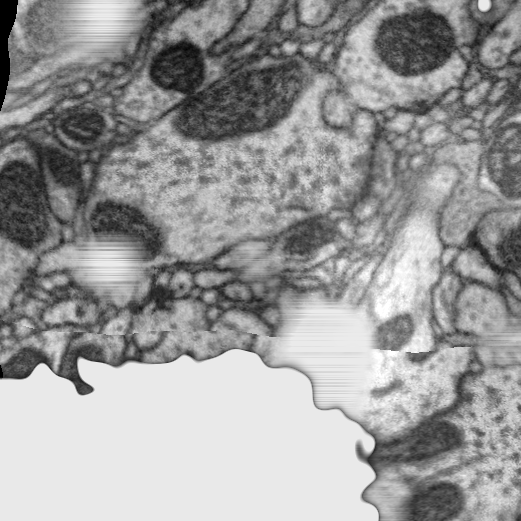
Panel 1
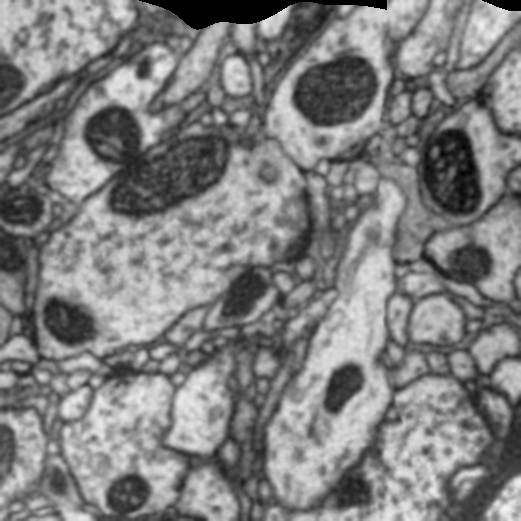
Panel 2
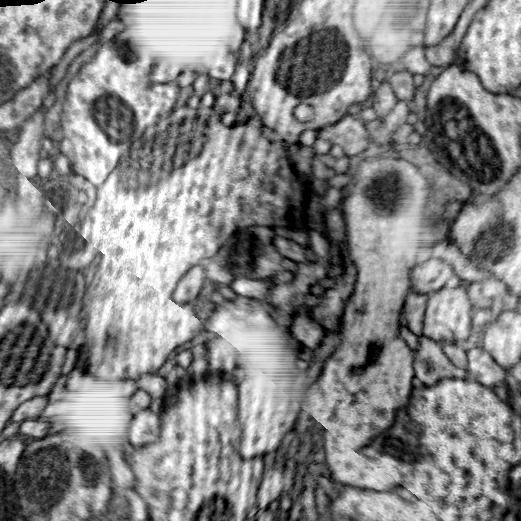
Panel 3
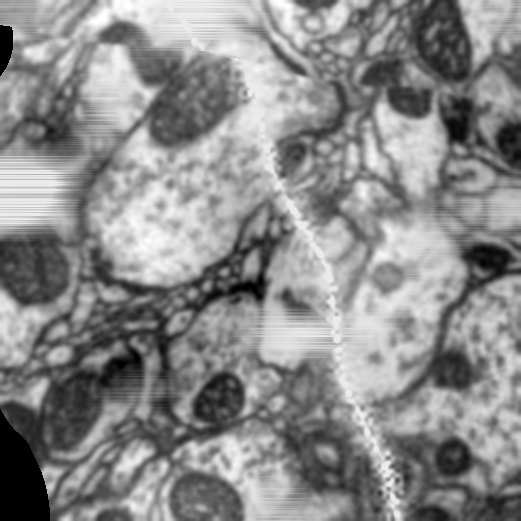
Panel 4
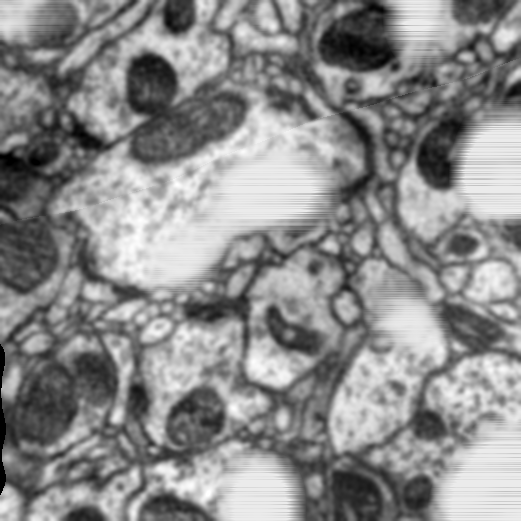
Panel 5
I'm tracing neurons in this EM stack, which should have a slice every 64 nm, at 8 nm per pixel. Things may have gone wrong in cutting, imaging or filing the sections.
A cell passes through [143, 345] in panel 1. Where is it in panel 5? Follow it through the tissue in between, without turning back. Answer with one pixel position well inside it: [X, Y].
[159, 329]

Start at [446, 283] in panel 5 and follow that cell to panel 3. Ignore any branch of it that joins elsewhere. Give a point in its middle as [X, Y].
[415, 310]

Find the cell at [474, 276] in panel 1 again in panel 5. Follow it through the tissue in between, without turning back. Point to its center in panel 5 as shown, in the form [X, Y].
[461, 246]

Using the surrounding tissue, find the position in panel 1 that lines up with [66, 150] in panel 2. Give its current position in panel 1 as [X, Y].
[131, 78]

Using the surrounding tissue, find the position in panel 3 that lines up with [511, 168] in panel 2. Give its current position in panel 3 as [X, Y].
[520, 131]

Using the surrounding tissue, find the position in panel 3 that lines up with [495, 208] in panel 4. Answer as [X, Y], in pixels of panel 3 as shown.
[431, 310]

